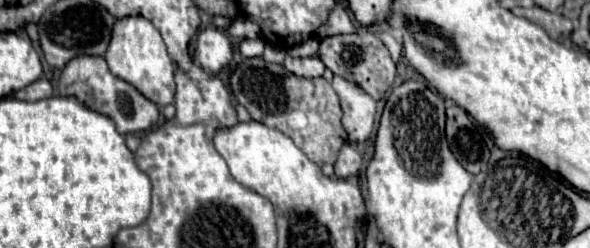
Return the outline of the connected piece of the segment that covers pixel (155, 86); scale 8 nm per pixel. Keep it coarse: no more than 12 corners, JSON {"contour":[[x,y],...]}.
{"contour":[[144,16],[116,20],[106,62],[154,104],[176,94],[174,62]]}

